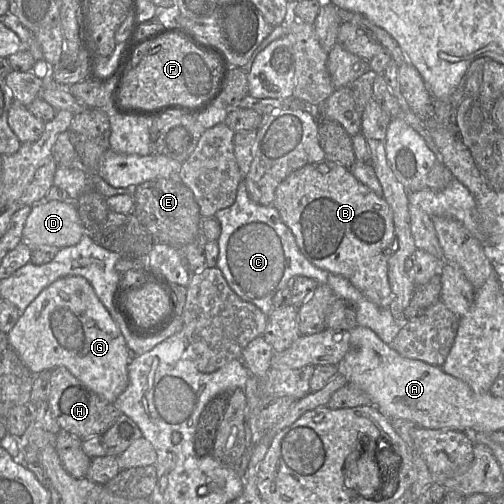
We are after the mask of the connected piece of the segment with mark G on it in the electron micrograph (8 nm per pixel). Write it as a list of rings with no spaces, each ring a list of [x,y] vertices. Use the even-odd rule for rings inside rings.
[[[82,276],[59,278],[43,289],[23,311],[7,334],[9,346],[34,374],[65,367],[94,393],[114,403],[128,385],[128,364],[133,356],[118,325],[97,297],[92,285]]]

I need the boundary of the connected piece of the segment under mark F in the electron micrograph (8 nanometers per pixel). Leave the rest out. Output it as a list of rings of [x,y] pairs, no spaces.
[[[165,34],[134,51],[122,82],[120,103],[130,110],[155,110],[169,105],[196,109],[212,98],[220,73],[217,56],[200,50],[181,35]]]

